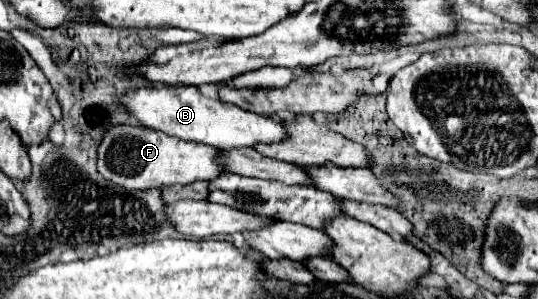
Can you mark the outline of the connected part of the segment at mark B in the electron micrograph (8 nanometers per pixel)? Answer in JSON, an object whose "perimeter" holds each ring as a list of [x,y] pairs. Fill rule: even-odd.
{"perimeter":[[[169,85],[141,87],[141,89],[127,91],[121,97],[121,103],[127,107],[131,115],[139,119],[143,127],[159,129],[159,131],[165,131],[167,135],[173,135],[185,141],[207,143],[221,151],[255,147],[259,143],[271,145],[271,143],[281,143],[287,139],[285,125],[279,119],[261,117],[233,103],[205,97],[197,87],[169,87]]]}

